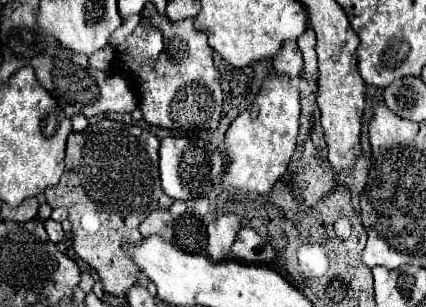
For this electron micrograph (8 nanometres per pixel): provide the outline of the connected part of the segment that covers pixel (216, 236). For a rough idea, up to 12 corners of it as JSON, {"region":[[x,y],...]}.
{"region":[[222,215],[208,225],[206,251],[222,261],[230,253],[240,219]]}

